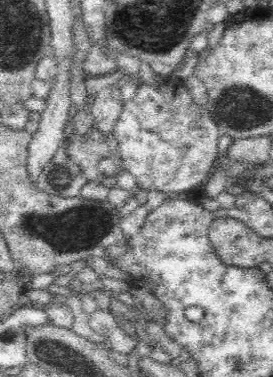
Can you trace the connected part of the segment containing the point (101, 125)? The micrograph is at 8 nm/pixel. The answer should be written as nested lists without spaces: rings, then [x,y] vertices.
[[[111,86],[111,88],[105,88],[101,92],[97,92],[95,96],[95,104],[91,108],[91,116],[95,120],[95,128],[99,132],[105,132],[105,134],[111,134],[117,126],[117,120],[123,112],[123,102],[121,102],[121,88],[119,86]]]

